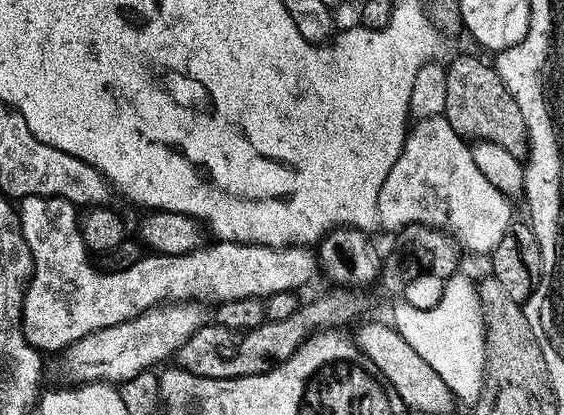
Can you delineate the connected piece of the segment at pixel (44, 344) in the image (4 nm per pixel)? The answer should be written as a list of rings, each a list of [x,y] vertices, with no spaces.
[[[21,197],[18,201],[18,210],[20,214],[21,233],[24,236],[26,244],[30,249],[32,256],[32,278],[28,283],[28,289],[25,291],[25,297],[22,308],[22,324],[24,327],[24,338],[28,340],[29,345],[33,345],[41,354],[47,353],[59,354],[68,346],[75,343],[78,339],[82,339],[86,335],[90,335],[94,331],[98,331],[102,327],[110,327],[117,325],[123,321],[128,321],[132,317],[139,316],[140,313],[147,312],[148,309],[154,309],[157,305],[167,302],[171,299],[176,303],[219,303],[222,301],[242,300],[247,297],[253,299],[265,299],[274,295],[276,292],[286,292],[288,290],[299,290],[299,285],[304,285],[312,276],[318,273],[318,258],[315,252],[306,247],[277,247],[275,245],[253,245],[251,243],[241,243],[239,241],[216,241],[212,245],[205,244],[199,249],[195,249],[193,253],[184,253],[180,257],[163,258],[161,267],[157,273],[152,273],[152,269],[146,262],[140,261],[137,265],[132,265],[129,269],[120,269],[117,273],[99,273],[94,266],[88,262],[90,258],[90,250],[85,245],[82,235],[80,234],[80,218],[78,216],[77,206],[71,201],[62,199],[61,197]]]

